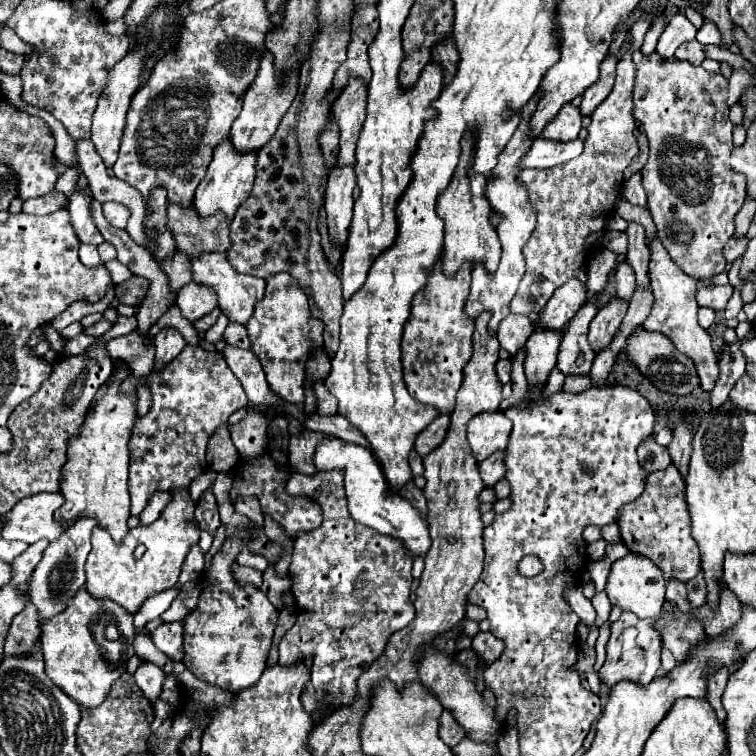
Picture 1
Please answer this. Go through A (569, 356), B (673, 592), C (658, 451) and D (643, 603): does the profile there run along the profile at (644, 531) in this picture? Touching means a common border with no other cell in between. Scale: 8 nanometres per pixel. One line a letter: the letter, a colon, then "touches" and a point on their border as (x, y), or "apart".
A: apart
B: touches (677, 578)
C: touches (660, 469)
D: touches (651, 561)

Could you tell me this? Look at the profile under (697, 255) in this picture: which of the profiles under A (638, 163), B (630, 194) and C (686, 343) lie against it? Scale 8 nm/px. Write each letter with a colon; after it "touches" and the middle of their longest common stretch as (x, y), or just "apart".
A: touches (648, 145)
B: touches (644, 189)
C: touches (676, 263)

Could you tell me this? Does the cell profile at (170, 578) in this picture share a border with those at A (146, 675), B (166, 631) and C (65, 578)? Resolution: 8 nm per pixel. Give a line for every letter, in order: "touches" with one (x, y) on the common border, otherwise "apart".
A: apart
B: apart
C: touches (87, 556)

